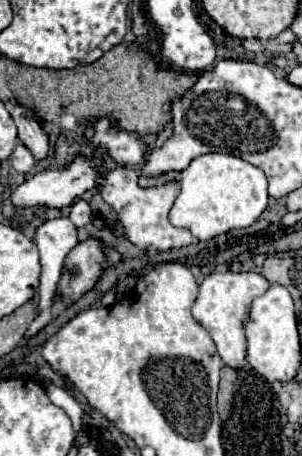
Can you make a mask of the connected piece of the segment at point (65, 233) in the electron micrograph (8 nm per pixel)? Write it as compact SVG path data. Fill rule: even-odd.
M68 217L54 218L54 220L46 220L44 224L40 224L36 228L36 244L40 250L40 264L42 264L42 276L40 276L40 288L38 288L38 314L32 320L30 328L28 328L28 336L34 336L36 332L40 332L50 320L52 320L52 300L54 300L54 290L56 290L56 282L62 274L62 262L66 258L66 254L78 244L78 234L76 234L76 226L70 222Z

